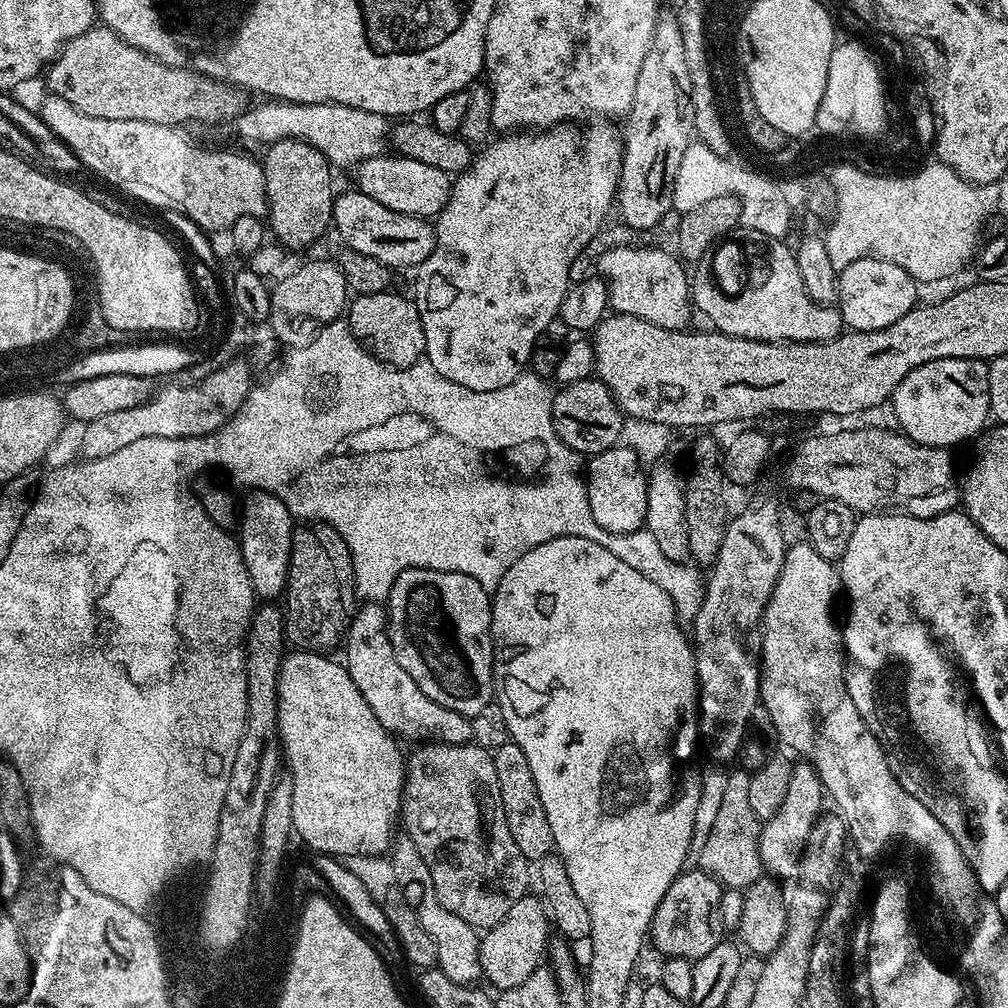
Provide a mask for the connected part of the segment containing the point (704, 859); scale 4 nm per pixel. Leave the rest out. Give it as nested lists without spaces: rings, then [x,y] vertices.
[[[747,769],[727,773],[727,784],[720,809],[701,850],[696,854],[699,869],[711,874],[723,887],[746,889],[761,879],[763,864],[757,854],[757,838],[762,827],[750,807],[750,776]]]

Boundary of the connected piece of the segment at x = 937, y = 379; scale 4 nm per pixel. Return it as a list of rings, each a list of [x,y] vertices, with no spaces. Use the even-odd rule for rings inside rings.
[[[938,358],[926,362],[898,382],[892,391],[891,408],[900,423],[897,424],[899,431],[914,442],[955,449],[955,444],[971,436],[979,437],[985,431],[984,423],[990,420],[988,365],[983,360],[970,358]]]

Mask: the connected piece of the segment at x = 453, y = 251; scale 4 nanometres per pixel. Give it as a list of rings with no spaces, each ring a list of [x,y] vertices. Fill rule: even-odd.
[[[569,122],[537,131],[535,134],[508,134],[503,138],[496,138],[500,140],[493,139],[475,153],[472,165],[453,179],[450,198],[434,220],[436,248],[430,254],[430,258],[426,258],[426,262],[418,265],[418,271],[415,273],[417,276],[414,299],[422,318],[422,330],[426,338],[424,356],[428,363],[434,366],[434,370],[442,374],[442,378],[450,378],[450,382],[458,382],[458,386],[466,386],[466,390],[502,390],[510,386],[510,382],[514,382],[514,378],[518,378],[521,372],[529,367],[532,352],[538,347],[539,336],[551,326],[552,320],[554,324],[559,317],[562,298],[566,298],[570,287],[568,275],[571,263],[582,254],[583,248],[601,228],[605,227],[608,211],[611,208],[613,211],[618,200],[620,163],[624,157],[622,136],[617,129],[615,132],[608,124],[611,123],[600,122],[595,126],[585,127],[588,129],[583,132],[580,129],[583,127]]]

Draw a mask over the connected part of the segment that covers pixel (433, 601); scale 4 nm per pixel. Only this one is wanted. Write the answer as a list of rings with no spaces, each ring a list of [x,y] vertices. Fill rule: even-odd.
[[[411,568],[402,574],[392,584],[392,589],[386,601],[387,609],[387,631],[389,641],[391,642],[394,654],[397,655],[397,661],[402,664],[403,669],[413,678],[414,682],[426,698],[432,698],[438,702],[439,706],[444,706],[449,710],[456,710],[469,718],[476,718],[479,712],[484,712],[494,700],[494,681],[492,679],[492,665],[494,657],[492,655],[492,597],[474,578],[470,578],[461,572],[443,572],[442,570],[430,570],[429,568]]]

